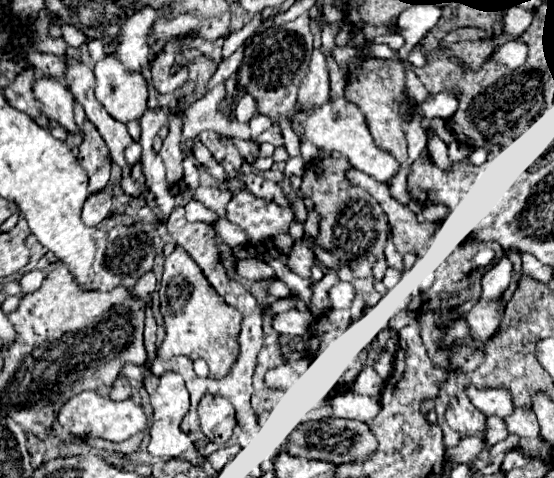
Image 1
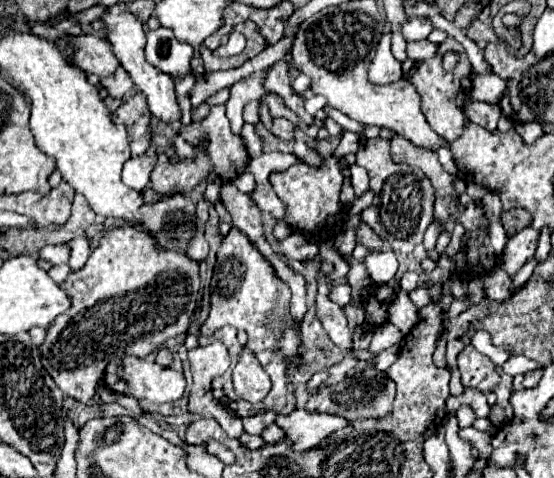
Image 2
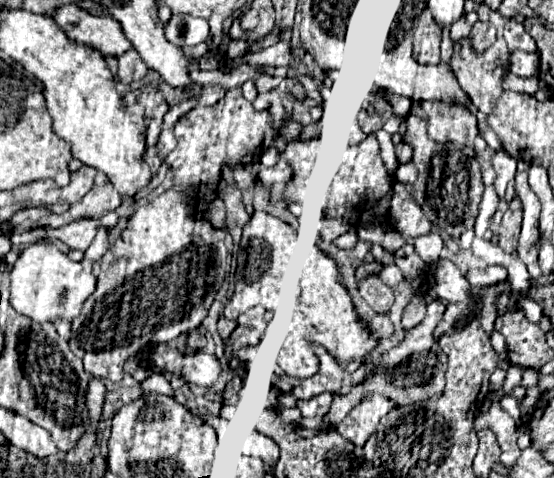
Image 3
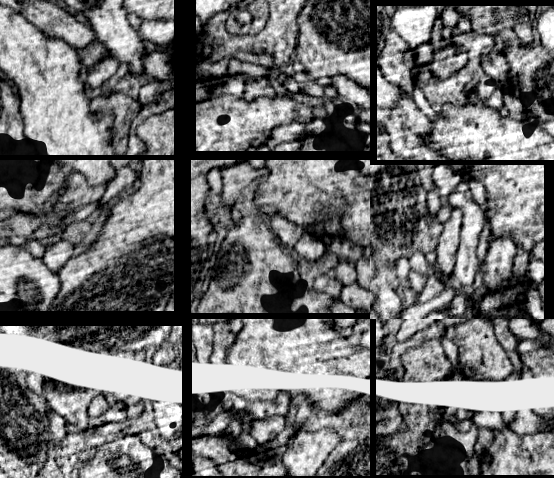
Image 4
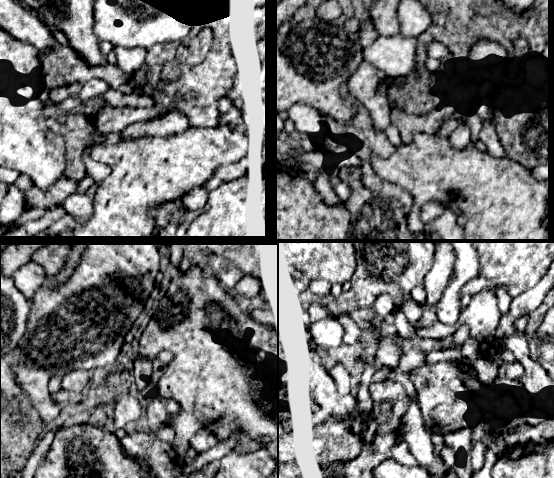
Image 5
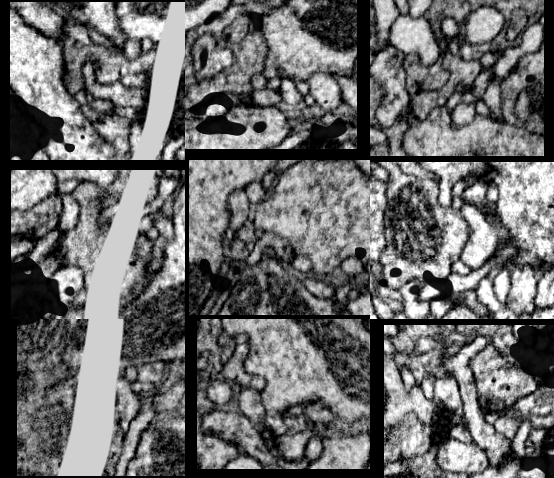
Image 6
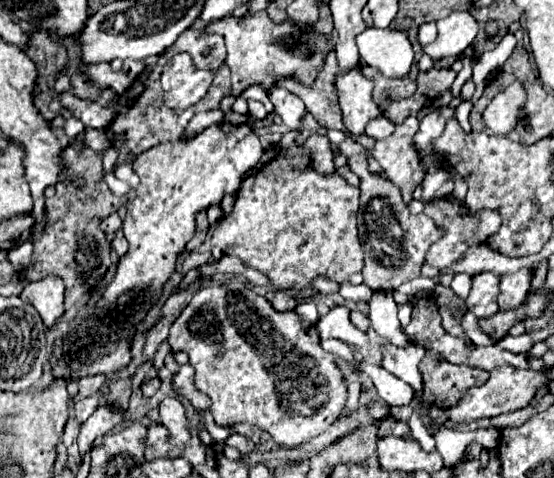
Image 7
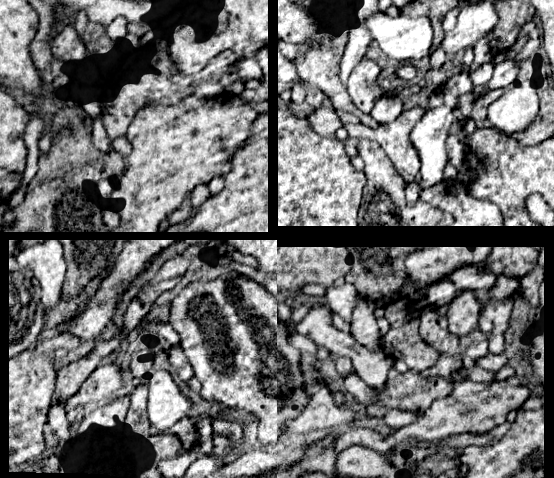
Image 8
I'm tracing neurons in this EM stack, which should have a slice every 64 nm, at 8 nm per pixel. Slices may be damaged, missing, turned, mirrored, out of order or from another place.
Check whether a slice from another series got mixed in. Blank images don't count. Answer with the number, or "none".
none

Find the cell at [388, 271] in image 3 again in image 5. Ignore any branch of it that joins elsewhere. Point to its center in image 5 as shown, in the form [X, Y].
[328, 333]

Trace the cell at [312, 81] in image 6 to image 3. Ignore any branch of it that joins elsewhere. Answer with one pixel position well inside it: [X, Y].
[401, 106]

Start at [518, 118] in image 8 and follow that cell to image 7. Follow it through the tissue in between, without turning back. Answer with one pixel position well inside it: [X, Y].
[504, 112]

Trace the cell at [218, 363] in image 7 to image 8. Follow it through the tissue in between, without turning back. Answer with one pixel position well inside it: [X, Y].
[250, 350]

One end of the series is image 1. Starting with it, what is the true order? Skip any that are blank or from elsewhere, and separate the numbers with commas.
1, 2, 3, 4, 5, 6, 7, 8

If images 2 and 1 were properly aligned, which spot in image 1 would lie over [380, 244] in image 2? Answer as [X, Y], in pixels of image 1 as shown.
[337, 274]

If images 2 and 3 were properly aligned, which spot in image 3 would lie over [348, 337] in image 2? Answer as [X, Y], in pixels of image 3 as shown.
[396, 315]

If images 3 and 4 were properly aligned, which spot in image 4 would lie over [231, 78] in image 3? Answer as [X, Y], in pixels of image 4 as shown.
[223, 75]

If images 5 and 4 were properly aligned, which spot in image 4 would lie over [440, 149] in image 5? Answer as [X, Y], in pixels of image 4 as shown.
[464, 115]

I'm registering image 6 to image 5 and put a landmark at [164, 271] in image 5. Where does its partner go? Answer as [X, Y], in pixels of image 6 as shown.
[230, 255]

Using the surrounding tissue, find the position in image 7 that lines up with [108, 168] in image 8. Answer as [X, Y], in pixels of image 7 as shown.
[116, 204]

